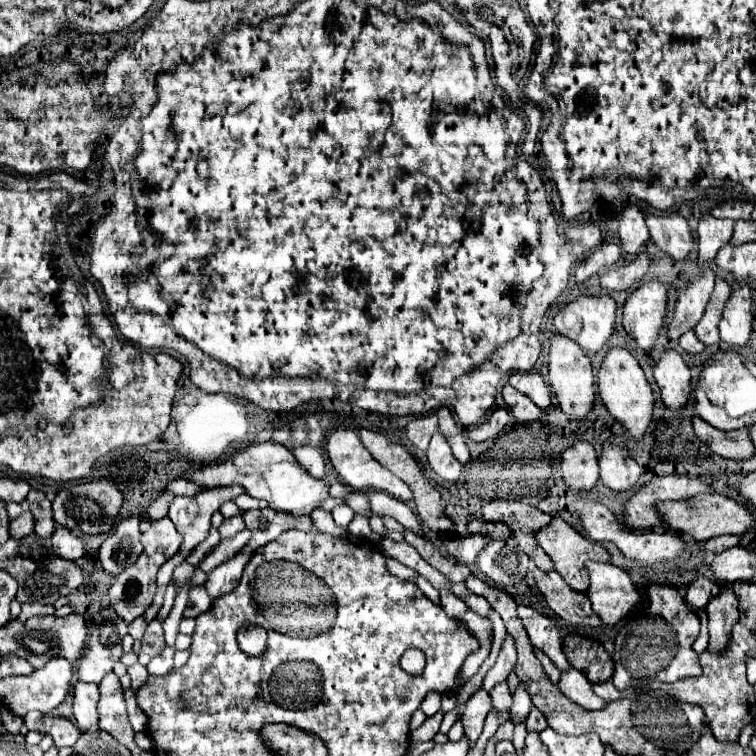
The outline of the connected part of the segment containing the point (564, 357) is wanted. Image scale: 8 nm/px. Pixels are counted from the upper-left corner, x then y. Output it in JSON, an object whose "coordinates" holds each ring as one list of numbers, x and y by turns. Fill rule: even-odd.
{"coordinates":[[553,333,551,337,551,351,549,351,549,383,559,399,559,407,563,413,583,419,595,401,593,391,593,373,591,373,591,361,587,353,569,337,561,333]]}

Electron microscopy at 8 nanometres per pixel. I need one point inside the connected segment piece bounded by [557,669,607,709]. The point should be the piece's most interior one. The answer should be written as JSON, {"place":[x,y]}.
{"place":[573,683]}

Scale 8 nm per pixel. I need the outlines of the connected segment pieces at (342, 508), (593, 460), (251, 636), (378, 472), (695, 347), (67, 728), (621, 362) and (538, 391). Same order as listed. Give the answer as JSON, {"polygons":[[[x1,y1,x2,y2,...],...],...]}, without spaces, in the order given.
{"polygons":[[[337,505,333,509,333,519,335,519,335,523,339,527,347,527,351,523,351,519,353,519,353,509,347,507,347,505]],[[577,441,561,455,561,473,571,489,589,491,599,479,597,451,589,441]],[[243,627,237,633,237,643,239,643,241,651,245,651,247,655,257,657,265,651,267,633,263,631,263,627]],[[335,429,327,435,327,455,333,463,333,469,341,475,341,479,357,491,365,491,365,489,377,489,377,491,385,491,393,497,397,497,399,501,411,501,413,495,409,491,409,487,397,479,389,469,385,469,383,465,379,465,371,453,363,447,363,443,359,441,357,433,353,429]],[[687,331,681,335,679,339,679,345,687,351,687,353,701,353,705,349,705,345,697,339,697,335,693,331]],[[27,713,25,715,25,725,27,725,29,731,49,733,57,747,73,745,81,735,81,731,67,717,51,717,51,715,43,715,43,713]],[[613,347,607,351,603,365,599,369,599,395,609,413,635,437,635,441,641,439,641,435,651,425,651,413,653,413,653,393,645,379,645,373,637,359,623,347]],[[529,371,529,373,513,373,509,383,519,389,521,393,525,393,527,397,531,397,531,401,539,407,539,409,547,409,551,405,551,393,543,381,543,377,537,371]]]}

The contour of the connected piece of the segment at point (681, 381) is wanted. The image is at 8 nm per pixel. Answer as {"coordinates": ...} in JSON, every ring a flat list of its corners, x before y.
{"coordinates":[[665,349,655,361,653,375,659,385,661,399,669,409,679,409,687,403,691,393,691,373,677,351]]}

